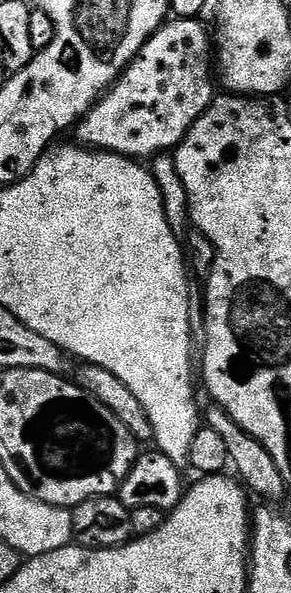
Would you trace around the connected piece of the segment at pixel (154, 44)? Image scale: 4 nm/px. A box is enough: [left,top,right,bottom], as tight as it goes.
[74,18,217,160]

